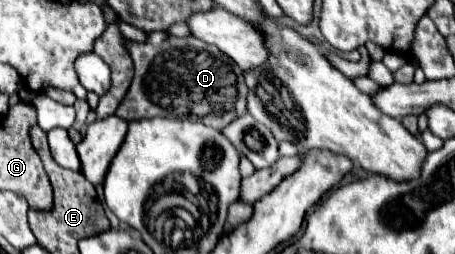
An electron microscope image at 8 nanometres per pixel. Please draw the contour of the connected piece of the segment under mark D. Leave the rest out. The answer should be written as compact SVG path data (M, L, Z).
M151 32L145 44L127 42L127 48L135 64L135 76L127 96L115 110L115 116L127 122L139 120L139 118L155 118L155 116L185 118L193 122L203 122L215 130L223 130L231 120L247 112L247 86L243 84L241 68L235 66L229 56L223 56L219 48L211 44L203 44L193 36L175 38L175 36L169 36L167 32Z

